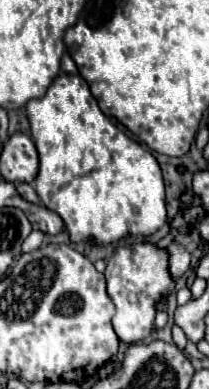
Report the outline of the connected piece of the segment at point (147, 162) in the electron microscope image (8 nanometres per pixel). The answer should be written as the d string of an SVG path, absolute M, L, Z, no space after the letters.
M57 75L45 97L27 103L27 119L39 153L39 173L33 187L41 203L61 215L73 243L91 237L107 245L125 235L151 235L165 223L165 185L157 159L103 115L81 75Z

